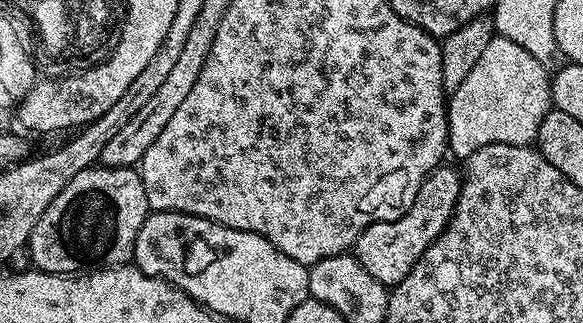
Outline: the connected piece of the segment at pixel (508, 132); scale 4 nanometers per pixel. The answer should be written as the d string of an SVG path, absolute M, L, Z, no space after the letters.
M494 35L485 46L481 58L469 70L461 86L449 94L447 101L447 146L450 155L466 158L473 150L481 150L481 146L490 144L512 144L513 146L531 146L539 139L539 127L547 112L552 111L551 103L552 73L529 50L517 46L517 42L509 42L509 38Z

